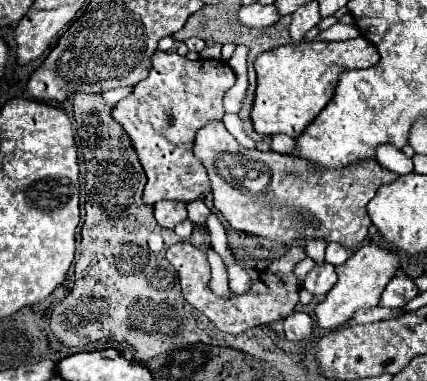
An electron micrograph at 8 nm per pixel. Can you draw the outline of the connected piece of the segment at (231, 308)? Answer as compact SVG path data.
M204 229L204 241L206 241L204 247L196 247L196 245L192 245L192 241L174 243L166 249L166 259L178 271L184 299L192 307L202 311L220 331L244 333L246 329L252 329L258 325L268 325L272 321L284 319L286 315L290 315L296 309L302 285L300 285L298 277L294 275L294 267L296 267L296 263L300 263L306 257L304 247L288 247L288 251L278 259L256 259L252 255L234 257L234 261L238 265L242 265L246 269L246 273L252 277L252 287L244 295L236 295L230 291L230 297L218 297L210 289L208 249L212 249L212 237L210 237L208 229Z

